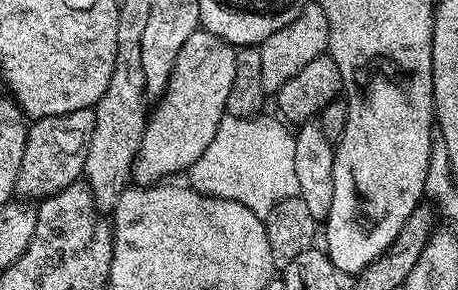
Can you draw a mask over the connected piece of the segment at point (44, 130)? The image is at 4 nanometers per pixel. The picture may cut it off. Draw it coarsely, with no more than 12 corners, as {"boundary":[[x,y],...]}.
{"boundary":[[91,109],[33,120],[17,194],[41,201],[79,182]]}

